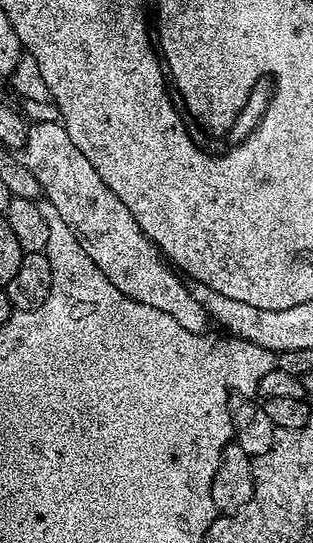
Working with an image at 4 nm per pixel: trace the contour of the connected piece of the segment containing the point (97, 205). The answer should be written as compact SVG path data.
M58 120L31 123L28 142L20 149L20 159L22 165L36 177L36 182L40 182L44 199L60 210L60 218L72 226L88 258L100 266L100 274L104 274L104 278L108 278L120 294L128 294L128 298L144 302L144 306L152 306L152 310L164 310L164 314L176 318L184 330L207 331L206 311L196 298L192 298L189 283L184 282L158 247L146 237L144 230L140 230L128 206L124 206L124 202L108 190L92 162L88 162L88 158L80 154L76 142L68 138L65 124Z

